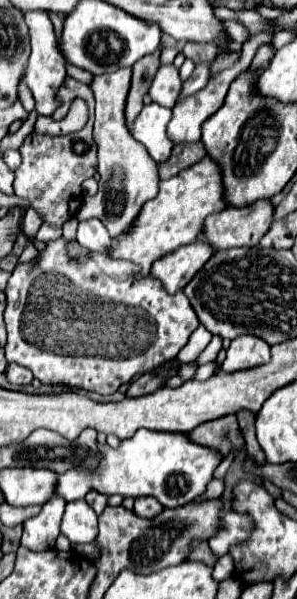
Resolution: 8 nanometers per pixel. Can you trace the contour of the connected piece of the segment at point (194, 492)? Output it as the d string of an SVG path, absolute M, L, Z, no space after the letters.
M138 431L132 439L120 443L118 449L98 443L98 465L94 471L74 467L58 475L56 495L66 503L84 499L88 491L98 491L106 497L156 497L162 507L182 507L194 501L206 491L214 469L220 465L222 457L218 451L190 443L188 435L180 433L160 433L160 431Z

